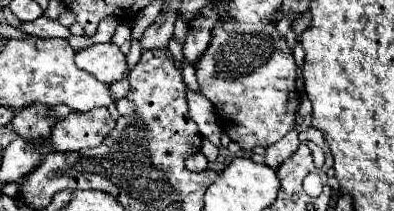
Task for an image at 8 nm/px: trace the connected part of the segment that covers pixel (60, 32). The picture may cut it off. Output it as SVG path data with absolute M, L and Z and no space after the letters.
M41 16L41 18L33 20L33 22L21 24L21 30L25 30L31 36L37 36L37 38L53 38L53 36L57 36L57 38L69 38L71 36L69 28L61 26L59 20L51 20L47 16Z

